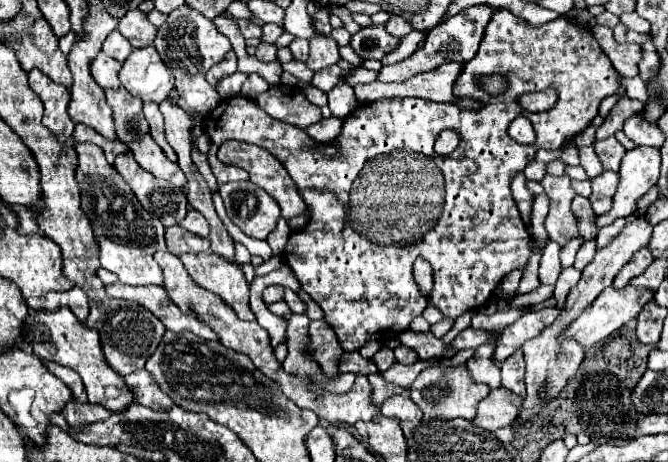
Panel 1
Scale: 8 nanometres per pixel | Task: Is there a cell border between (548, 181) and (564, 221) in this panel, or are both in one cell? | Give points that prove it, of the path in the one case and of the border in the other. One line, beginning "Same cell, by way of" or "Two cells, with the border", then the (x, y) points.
Same cell, by way of (563, 192)

